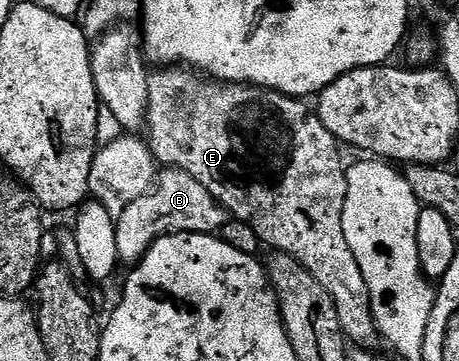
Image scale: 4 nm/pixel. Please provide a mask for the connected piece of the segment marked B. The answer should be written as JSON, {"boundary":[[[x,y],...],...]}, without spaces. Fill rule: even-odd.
{"boundary":[[[165,168],[158,171],[152,188],[131,202],[121,216],[116,217],[117,259],[122,265],[136,265],[145,251],[161,236],[173,236],[177,232],[213,234],[225,225],[226,219],[225,209],[209,193],[207,186],[195,182],[195,178],[183,170]]]}

